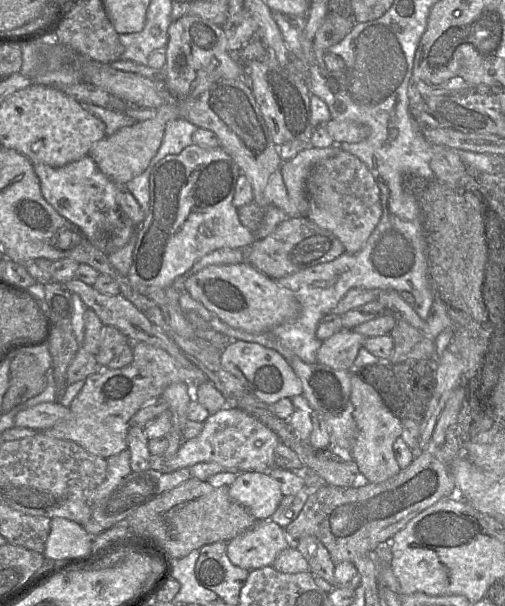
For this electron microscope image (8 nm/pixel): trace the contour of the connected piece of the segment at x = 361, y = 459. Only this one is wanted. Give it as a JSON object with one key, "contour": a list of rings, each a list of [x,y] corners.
{"contour":[[[356,372],[351,375],[350,399],[357,427],[356,438],[350,451],[351,459],[358,467],[361,482],[383,482],[401,470],[393,452],[393,443],[402,433],[401,420],[387,408],[379,393]]]}

